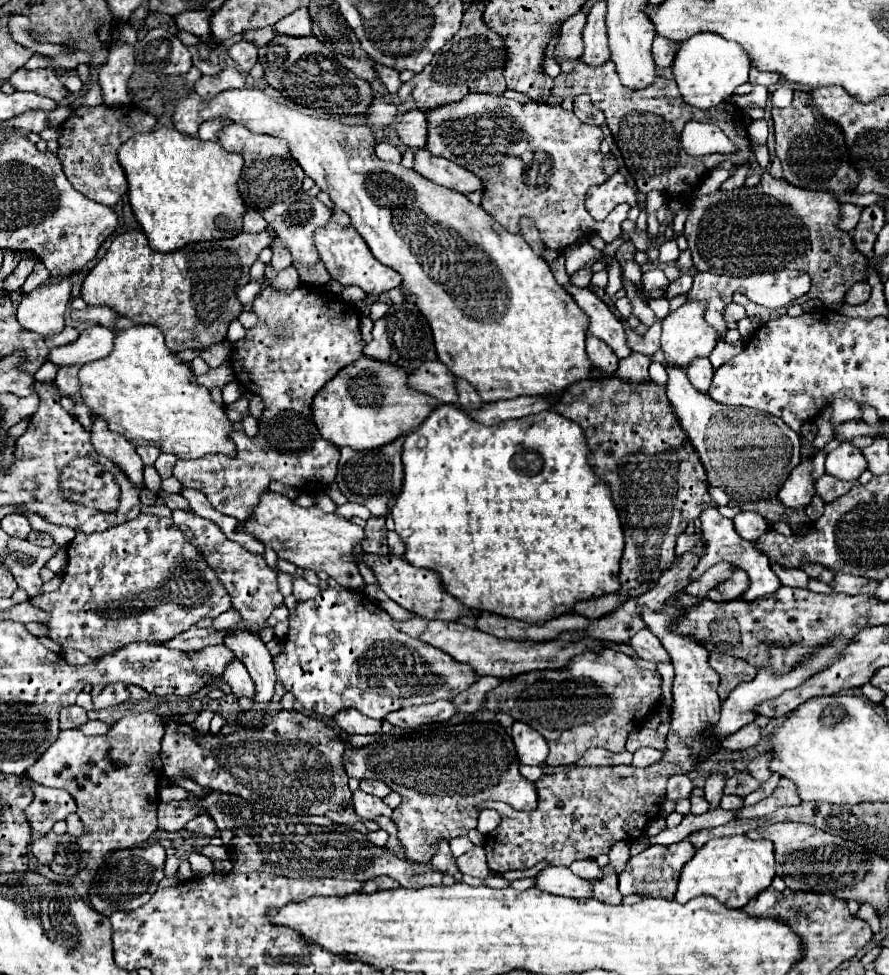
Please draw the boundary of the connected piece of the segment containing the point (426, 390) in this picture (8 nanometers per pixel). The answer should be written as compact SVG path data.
M424 362L420 368L408 372L408 386L422 394L434 396L442 404L456 404L458 392L452 372L442 362Z

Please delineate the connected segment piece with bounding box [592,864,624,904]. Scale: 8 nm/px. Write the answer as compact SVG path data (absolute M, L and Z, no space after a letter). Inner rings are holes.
M610 864L606 868L602 868L602 872L604 872L602 880L592 880L594 898L600 902L608 902L608 904L620 904L624 896L618 890L618 876L614 874Z

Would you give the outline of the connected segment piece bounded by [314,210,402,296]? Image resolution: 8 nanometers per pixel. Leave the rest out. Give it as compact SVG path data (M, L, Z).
M334 210L332 212L332 218L328 220L326 226L322 226L320 230L316 230L314 234L314 244L320 252L320 260L324 262L326 270L330 272L330 276L334 280L338 280L342 286L360 286L366 294L382 294L394 286L400 286L402 284L402 278L396 270L380 264L370 248L366 246L364 238L356 232L356 228L352 226L350 218L346 212L340 212L340 210Z

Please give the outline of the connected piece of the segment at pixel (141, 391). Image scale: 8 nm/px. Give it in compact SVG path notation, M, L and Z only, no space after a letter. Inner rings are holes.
M132 326L116 332L114 350L104 360L84 364L80 370L80 396L82 402L98 416L108 422L108 428L116 434L126 436L134 446L154 444L162 452L170 452L184 460L202 458L206 454L228 454L236 456L236 446L230 440L232 422L226 416L224 406L216 404L210 390L196 382L194 372L164 344L164 336L156 326Z

